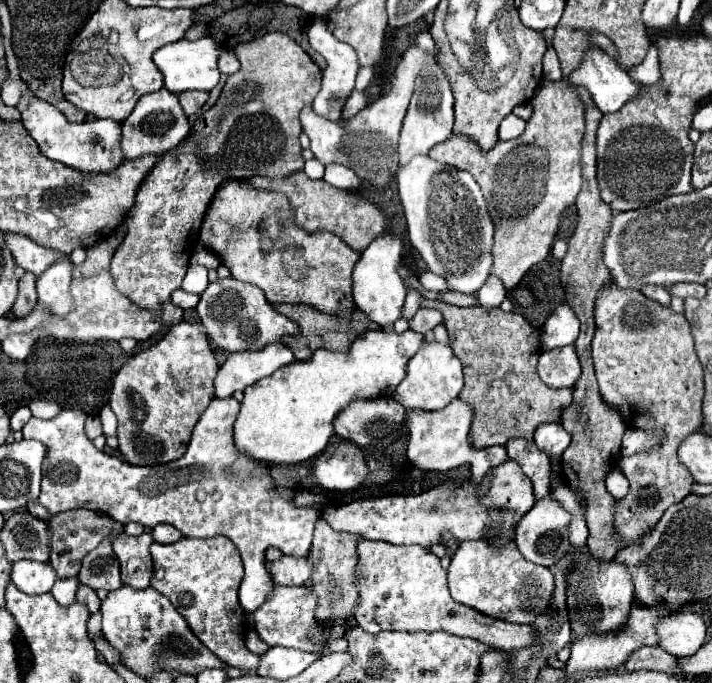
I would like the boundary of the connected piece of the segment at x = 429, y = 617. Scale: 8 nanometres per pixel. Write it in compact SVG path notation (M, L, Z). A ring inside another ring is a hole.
M360 540L356 546L358 566L356 566L356 586L358 586L358 606L354 618L358 626L370 634L382 630L402 630L402 632L448 632L454 636L464 636L478 640L486 646L518 652L534 642L534 626L510 624L484 616L482 612L454 602L448 592L446 570L440 566L438 556L430 550L412 546L394 546L382 540Z

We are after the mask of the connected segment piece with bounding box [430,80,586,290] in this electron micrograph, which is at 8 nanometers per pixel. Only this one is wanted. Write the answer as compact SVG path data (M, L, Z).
M542 80L534 96L530 98L532 106L532 118L526 124L526 130L522 136L514 140L498 140L496 146L482 154L478 150L478 145L469 138L458 138L452 136L448 138L446 144L438 144L432 152L430 158L447 164L460 170L468 170L474 180L480 184L484 200L488 204L488 212L494 222L494 266L492 274L498 276L506 290L512 290L522 276L538 262L542 262L550 254L550 244L554 240L554 234L560 224L562 212L574 204L580 186L582 186L582 138L584 138L584 112L586 108L582 106L582 100L578 98L578 90L570 88L564 80L560 82L550 82Z

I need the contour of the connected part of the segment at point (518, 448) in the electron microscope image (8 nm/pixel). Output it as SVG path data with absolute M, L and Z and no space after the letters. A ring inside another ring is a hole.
M512 438L510 442L506 442L506 452L508 458L518 462L524 470L524 474L532 480L534 484L534 494L536 500L548 496L548 478L552 474L552 466L550 466L550 458L540 452L534 444L534 440L524 440L524 438Z

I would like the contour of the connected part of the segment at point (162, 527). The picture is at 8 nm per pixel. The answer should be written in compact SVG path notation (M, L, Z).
M158 524L156 528L152 528L152 538L158 544L172 544L172 542L178 542L182 538L182 532L170 524Z

